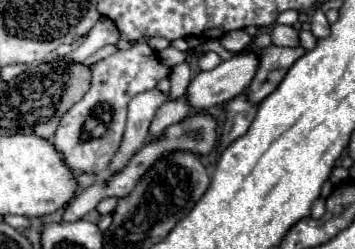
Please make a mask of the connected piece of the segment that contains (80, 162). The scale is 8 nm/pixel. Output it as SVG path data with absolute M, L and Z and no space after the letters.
M138 43L94 63L90 73L90 91L60 119L54 135L54 147L64 155L64 163L74 173L98 175L108 169L114 153L120 147L126 127L128 101L138 93L154 89L160 79L170 75L170 69L158 59L156 51L152 51L146 43Z

